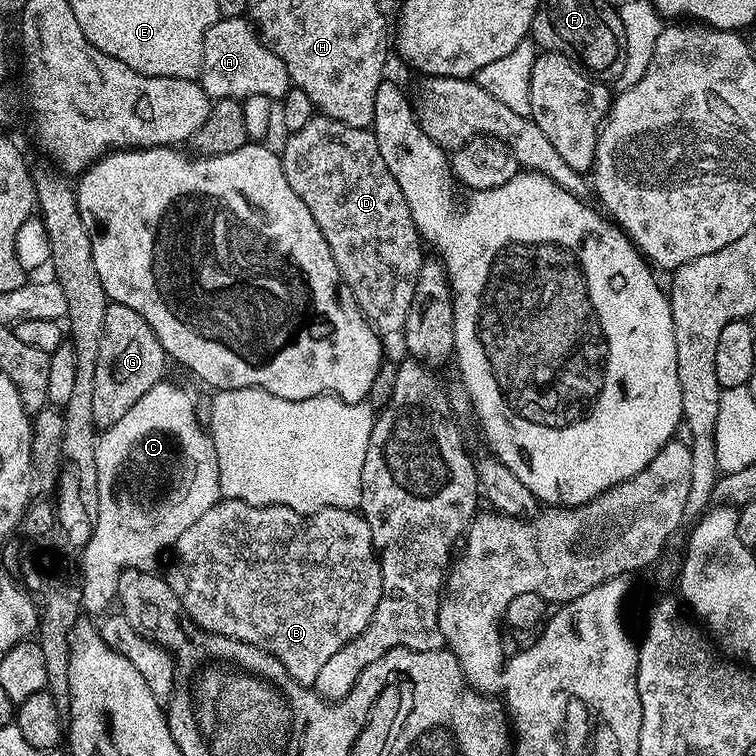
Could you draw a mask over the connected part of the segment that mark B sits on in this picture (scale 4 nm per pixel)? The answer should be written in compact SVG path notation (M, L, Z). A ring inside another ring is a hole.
M221 498L178 537L176 557L166 571L166 579L179 594L187 619L197 628L258 646L278 657L299 684L311 685L330 657L368 625L378 606L382 574L372 547L370 526L359 511L351 508L301 514L282 506L259 508Z

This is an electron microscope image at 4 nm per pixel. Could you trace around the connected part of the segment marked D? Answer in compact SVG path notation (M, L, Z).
M316 114L313 115L310 122L306 122L306 126L302 126L302 130L291 133L287 138L289 140L284 144L284 152L281 151L279 153L282 170L286 174L286 182L290 182L290 190L294 190L294 194L298 194L298 198L306 204L306 210L310 210L318 230L322 230L322 238L326 238L326 246L330 246L330 254L340 271L343 287L349 288L345 289L350 293L352 299L355 300L357 306L360 307L360 313L368 319L368 323L376 329L377 333L399 333L410 314L410 302L414 302L414 286L418 282L418 274L420 273L421 266L424 265L426 253L420 249L422 247L420 232L414 226L414 218L410 214L410 206L406 202L398 182L394 182L394 174L390 174L390 170L386 170L386 162L382 162L382 154L378 150L375 134L367 128L346 126L342 122L332 120L329 116Z

